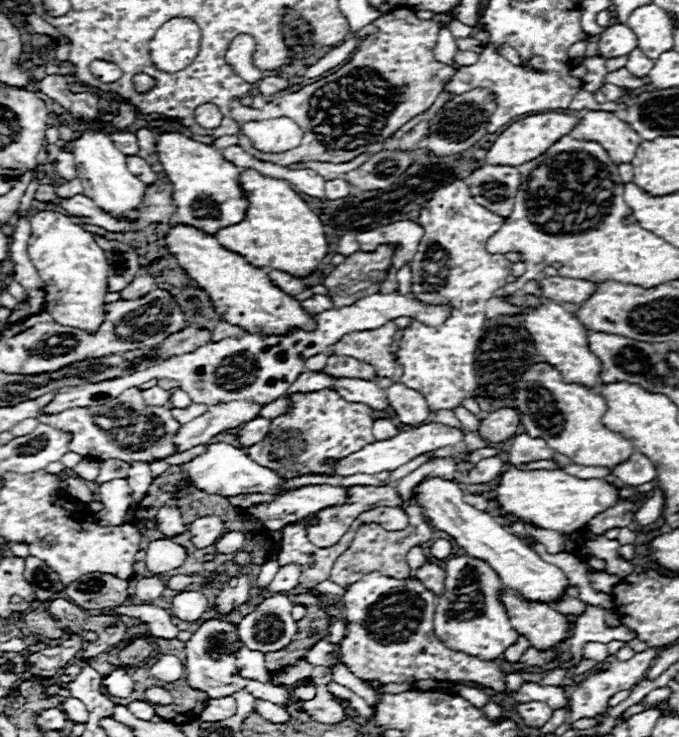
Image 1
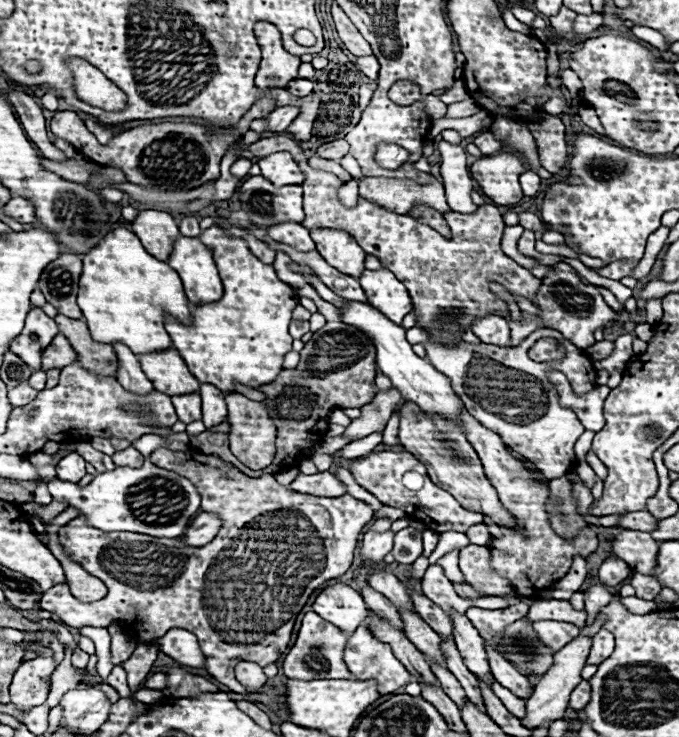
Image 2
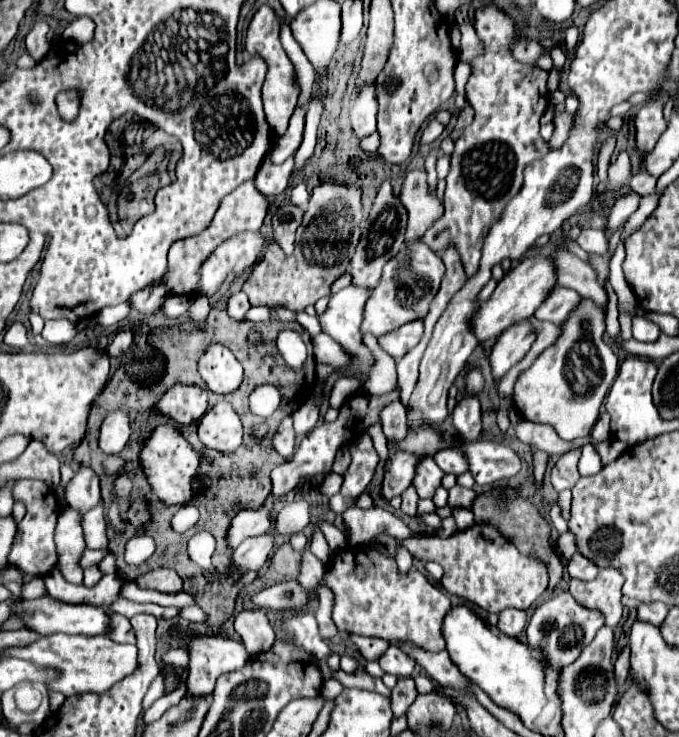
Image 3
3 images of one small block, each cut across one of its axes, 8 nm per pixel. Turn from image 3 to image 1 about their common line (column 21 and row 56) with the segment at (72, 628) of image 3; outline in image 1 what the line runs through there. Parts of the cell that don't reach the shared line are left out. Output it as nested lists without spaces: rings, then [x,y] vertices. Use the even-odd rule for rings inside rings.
[[[612,24],[602,32],[598,52],[602,58],[616,58],[628,56],[630,50],[634,50],[636,46],[636,34],[626,24]]]

